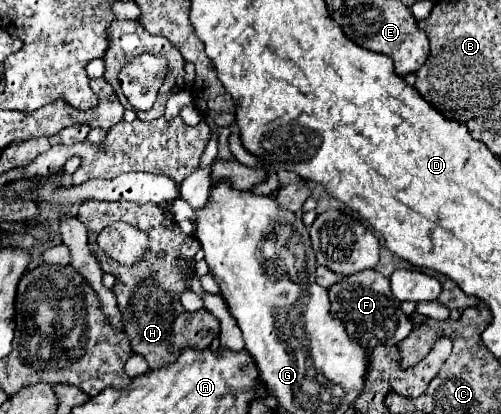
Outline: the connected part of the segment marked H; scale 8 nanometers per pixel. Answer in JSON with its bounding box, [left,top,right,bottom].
[78,200,220,368]

